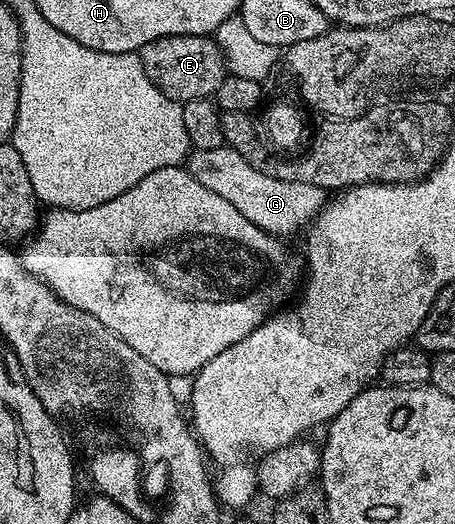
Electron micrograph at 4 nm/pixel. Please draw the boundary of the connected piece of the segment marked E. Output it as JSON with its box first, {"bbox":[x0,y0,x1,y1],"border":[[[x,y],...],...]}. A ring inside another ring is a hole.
{"bbox":[137,35,229,101],"border":[[[177,35],[153,39],[137,53],[139,61],[145,67],[145,75],[169,99],[192,101],[202,97],[214,98],[217,87],[229,75],[227,61],[219,49],[219,44],[210,36],[194,37],[193,35]]]}

